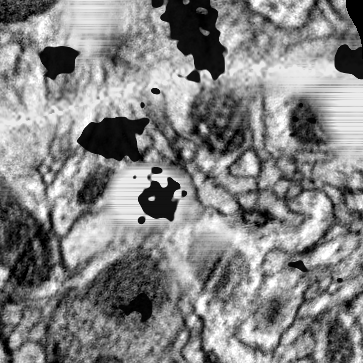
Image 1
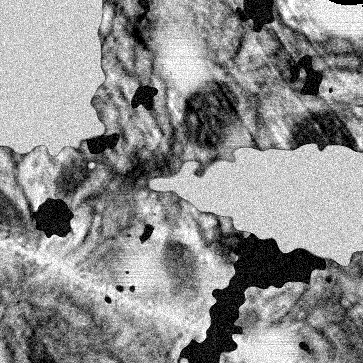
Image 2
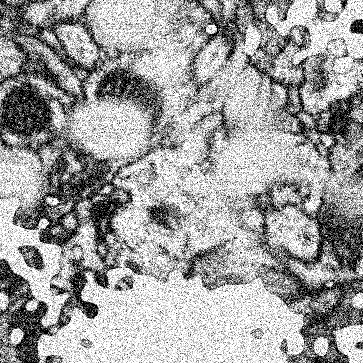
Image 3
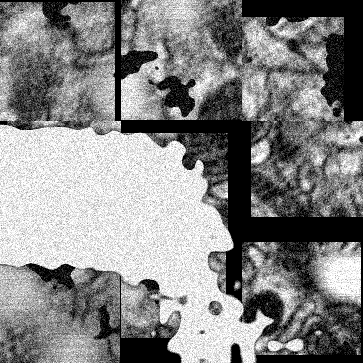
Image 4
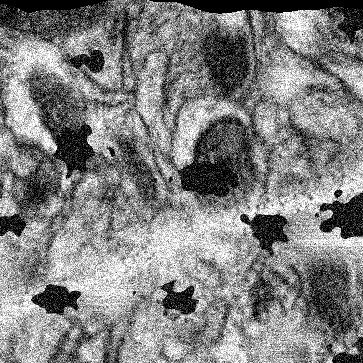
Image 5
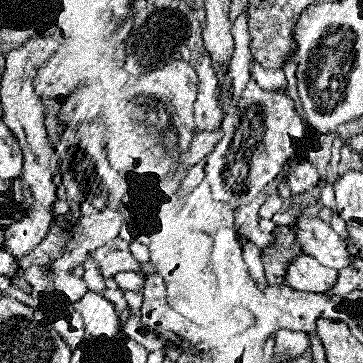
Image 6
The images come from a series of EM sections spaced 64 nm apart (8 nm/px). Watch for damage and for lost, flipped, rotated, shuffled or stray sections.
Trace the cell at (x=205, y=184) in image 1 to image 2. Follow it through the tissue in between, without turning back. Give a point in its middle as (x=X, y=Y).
(x=210, y=228)

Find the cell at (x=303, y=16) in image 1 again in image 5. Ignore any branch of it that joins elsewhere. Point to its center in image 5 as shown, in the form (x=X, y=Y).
(x=305, y=26)

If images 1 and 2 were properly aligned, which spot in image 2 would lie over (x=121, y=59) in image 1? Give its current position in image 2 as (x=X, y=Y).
(x=154, y=42)

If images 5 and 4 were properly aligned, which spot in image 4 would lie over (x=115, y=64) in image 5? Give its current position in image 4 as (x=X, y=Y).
(x=107, y=20)

